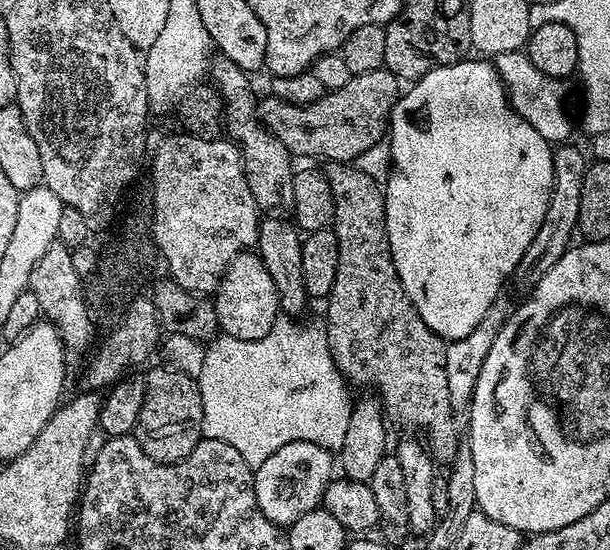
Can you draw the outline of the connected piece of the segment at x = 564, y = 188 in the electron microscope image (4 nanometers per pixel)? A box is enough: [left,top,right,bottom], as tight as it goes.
[514,143,590,291]

